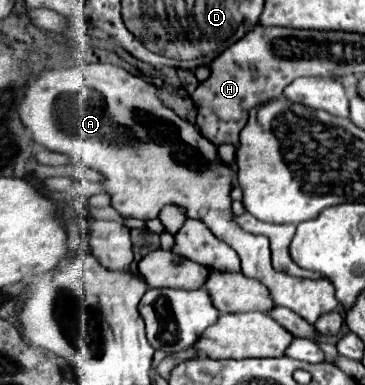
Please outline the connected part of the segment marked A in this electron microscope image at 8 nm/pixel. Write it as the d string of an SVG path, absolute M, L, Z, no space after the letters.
M86 64L76 68L46 70L36 80L26 84L26 94L18 114L26 130L32 134L34 142L46 146L52 152L66 154L74 162L84 162L90 168L102 172L102 186L110 194L112 206L122 216L152 220L158 218L160 210L166 204L180 206L186 210L186 218L196 218L204 222L216 238L224 240L232 250L236 250L236 254L240 256L242 272L250 278L258 278L260 282L264 282L278 306L292 308L310 324L314 324L324 312L338 308L338 300L334 296L334 286L330 280L294 278L272 268L268 238L244 232L234 220L230 198L236 174L234 168L218 158L216 146L208 138L204 138L192 122L180 118L174 110L160 102L160 98L156 96L156 88L150 82L142 80L140 76L132 76L124 68L112 64Z

